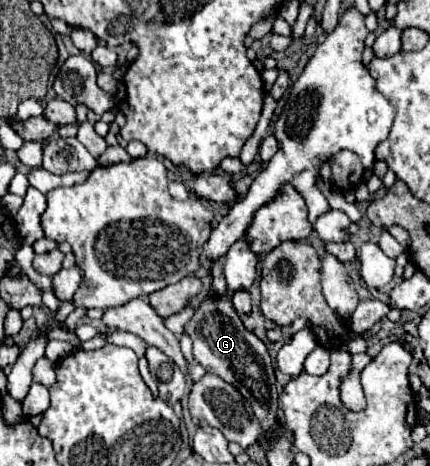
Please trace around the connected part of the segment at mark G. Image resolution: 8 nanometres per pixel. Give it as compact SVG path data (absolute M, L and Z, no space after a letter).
M219 260L211 262L209 270L213 276L211 292L221 294L221 296L215 298L213 302L203 302L185 328L185 332L193 338L193 356L207 372L217 374L225 382L233 384L243 394L243 398L247 398L251 402L253 412L259 418L261 428L263 428L263 436L265 436L267 426L271 426L271 422L277 422L281 418L279 404L277 404L277 388L275 388L275 372L273 372L271 356L267 352L267 346L253 332L245 330L229 296L225 296L227 286L223 282L221 262Z

